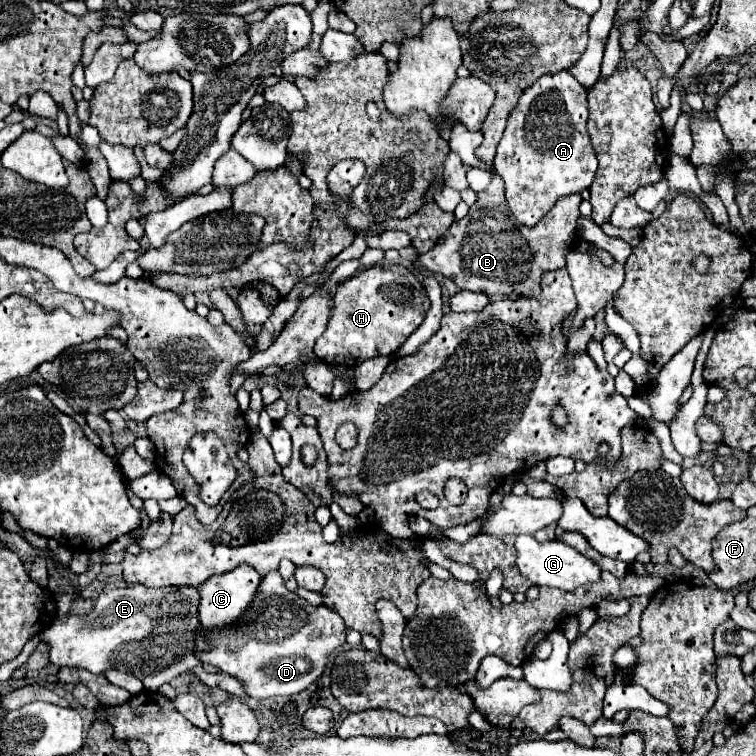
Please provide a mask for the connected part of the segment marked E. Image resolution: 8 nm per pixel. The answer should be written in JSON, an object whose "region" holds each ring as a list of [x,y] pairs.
{"region":[[[109,583],[103,593],[99,595],[99,601],[95,609],[87,615],[63,615],[55,619],[43,633],[41,641],[49,647],[49,663],[57,669],[63,667],[75,667],[75,669],[87,669],[95,675],[103,675],[111,669],[127,671],[137,675],[145,689],[157,691],[163,683],[169,683],[173,675],[189,673],[199,661],[195,659],[191,647],[193,647],[193,631],[199,625],[199,591],[195,587],[161,587],[161,589],[149,589],[141,585],[123,585],[123,583]]]}

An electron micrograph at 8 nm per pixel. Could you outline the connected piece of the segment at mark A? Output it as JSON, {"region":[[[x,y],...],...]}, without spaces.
{"region":[[[569,71],[549,73],[537,79],[523,91],[517,107],[509,113],[493,169],[505,181],[505,197],[513,217],[525,227],[537,225],[559,197],[581,193],[593,183],[597,155],[585,125],[587,89]]]}

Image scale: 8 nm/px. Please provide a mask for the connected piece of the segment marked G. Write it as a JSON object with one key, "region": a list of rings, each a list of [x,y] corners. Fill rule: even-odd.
{"region":[[[519,535],[515,541],[515,549],[517,549],[517,567],[521,575],[531,579],[539,587],[545,585],[545,587],[557,587],[563,591],[575,591],[581,585],[597,583],[601,579],[601,567],[595,561],[587,559],[585,555],[581,555],[579,551],[575,551],[573,547],[561,541],[553,539],[553,541],[539,543],[535,541],[535,537]]]}

